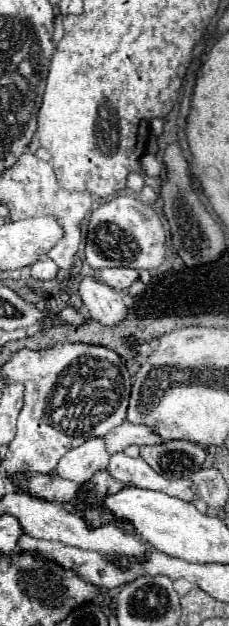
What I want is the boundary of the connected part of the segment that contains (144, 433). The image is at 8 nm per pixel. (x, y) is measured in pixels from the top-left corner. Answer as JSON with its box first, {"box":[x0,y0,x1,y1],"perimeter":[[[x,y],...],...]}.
{"box":[104,421,162,455],"perimeter":[[[124,421],[122,425],[118,425],[110,433],[106,433],[104,441],[106,441],[106,449],[108,449],[110,455],[122,451],[128,445],[156,445],[156,443],[162,443],[162,439],[156,433],[152,433],[150,427],[134,425],[134,423],[128,423],[128,421]]]}

